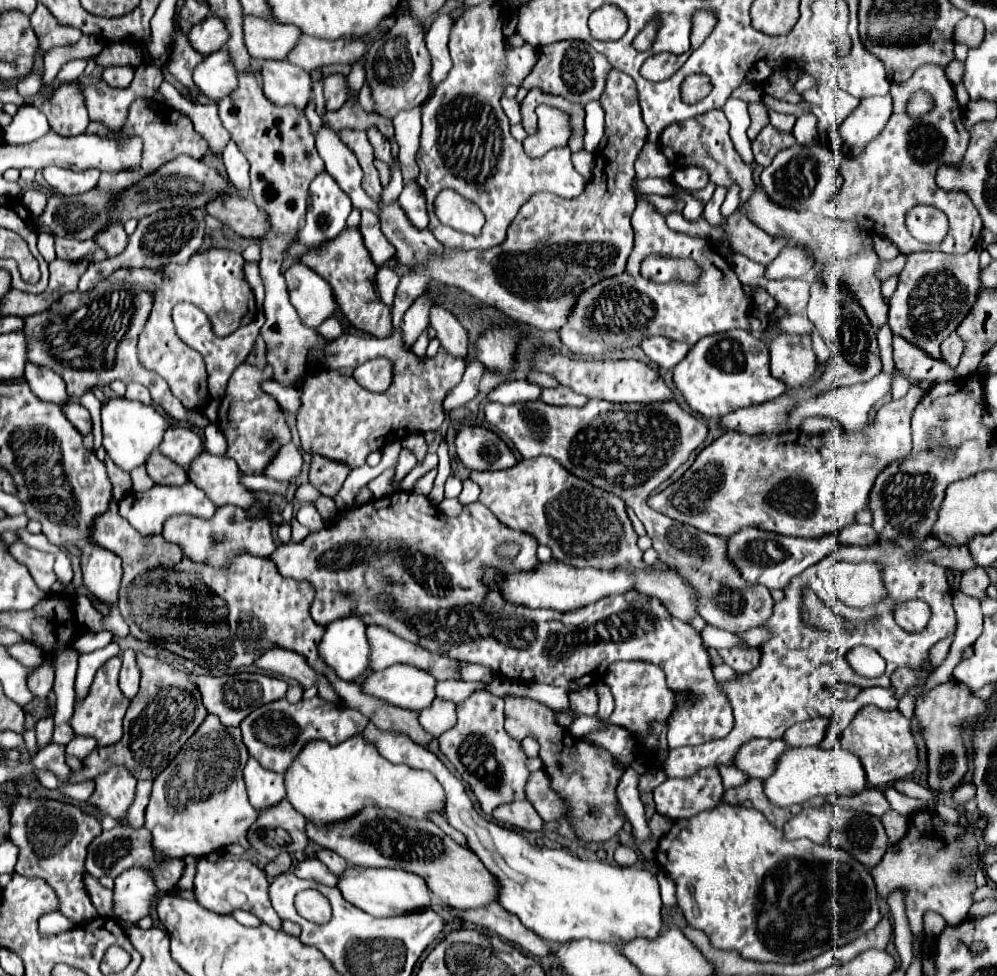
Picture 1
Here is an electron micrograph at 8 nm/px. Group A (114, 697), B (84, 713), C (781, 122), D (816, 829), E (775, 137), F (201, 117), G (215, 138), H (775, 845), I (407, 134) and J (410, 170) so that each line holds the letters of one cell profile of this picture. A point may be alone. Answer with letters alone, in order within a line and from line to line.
A B
C
D
E
F G
H
I J

